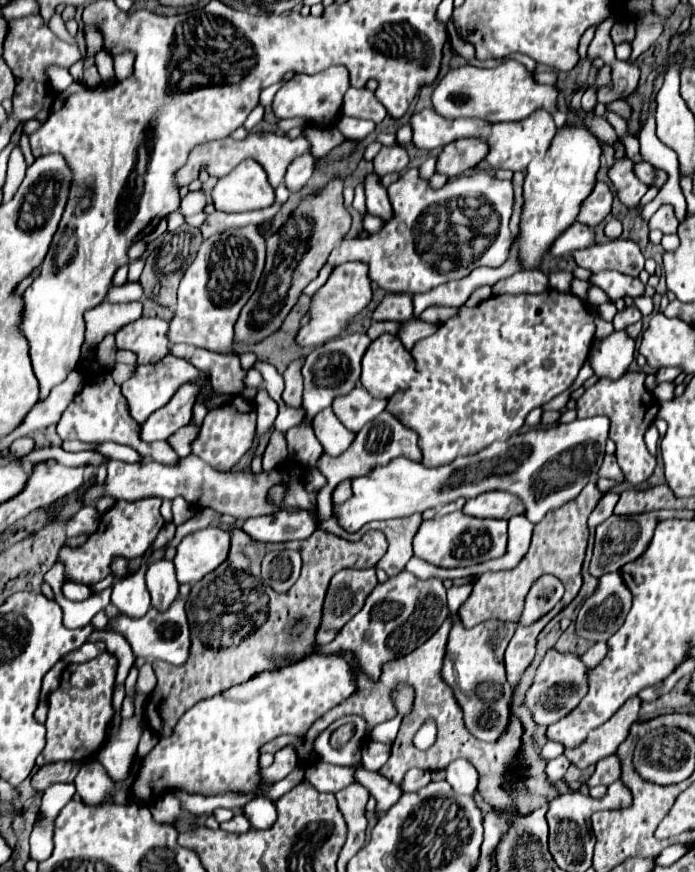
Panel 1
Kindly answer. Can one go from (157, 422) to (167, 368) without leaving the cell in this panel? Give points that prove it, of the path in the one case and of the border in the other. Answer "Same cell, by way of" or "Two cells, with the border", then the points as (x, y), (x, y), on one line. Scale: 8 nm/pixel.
Two cells, with the border (141, 426), (152, 413), (165, 407), (180, 390), (180, 387), (187, 386), (188, 383), (193, 383), (197, 386), (195, 403)

